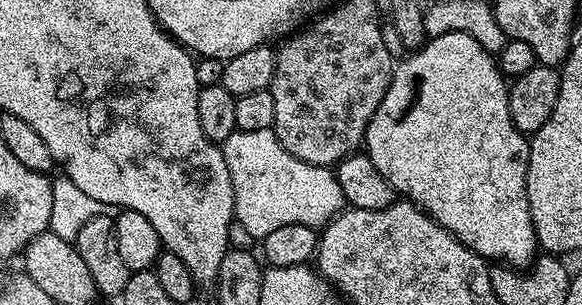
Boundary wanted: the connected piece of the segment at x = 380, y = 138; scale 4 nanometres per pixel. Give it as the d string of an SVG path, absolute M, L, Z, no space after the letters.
M452 32L427 38L418 50L409 52L405 58L397 60L396 66L391 70L390 84L384 93L384 99L380 101L376 113L372 113L372 119L368 121L364 153L370 158L372 165L376 165L380 177L384 177L384 181L388 181L388 185L392 185L399 196L405 197L409 202L422 208L441 227L451 231L465 247L472 249L487 261L497 261L502 265L522 269L533 264L539 245L532 225L532 213L528 209L528 189L526 188L530 140L516 129L512 121L512 113L508 109L509 96L508 80L498 68L497 58L486 52L484 46L480 45L474 37L464 32Z

